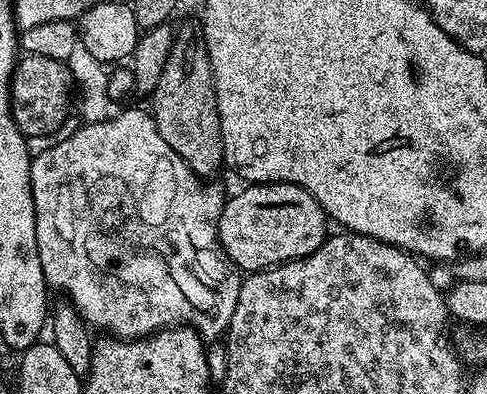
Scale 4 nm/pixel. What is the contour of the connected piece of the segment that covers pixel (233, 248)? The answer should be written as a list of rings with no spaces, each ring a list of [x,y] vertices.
[[[289,183],[248,184],[236,197],[224,200],[219,242],[236,269],[250,275],[317,251],[329,236],[327,225],[327,214],[309,191]]]

